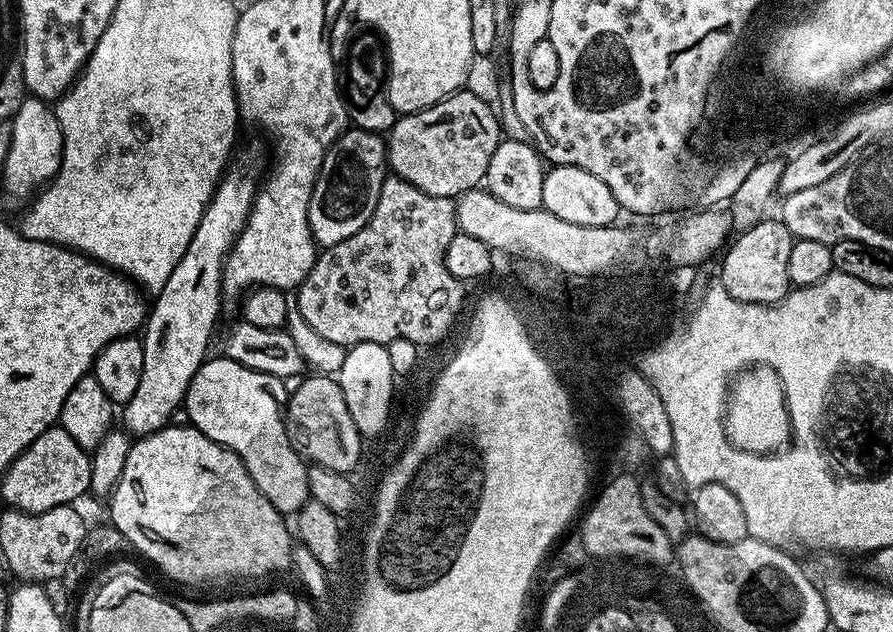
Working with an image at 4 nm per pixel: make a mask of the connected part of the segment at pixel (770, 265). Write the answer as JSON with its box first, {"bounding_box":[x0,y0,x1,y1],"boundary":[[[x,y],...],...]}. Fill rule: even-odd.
{"bounding_box":[718,218,793,304],"boundary":[[[763,218],[752,228],[741,231],[723,253],[724,261],[720,264],[718,282],[726,294],[751,304],[777,304],[783,296],[787,296],[790,285],[786,266],[790,262],[793,239],[790,230],[779,218]]]}

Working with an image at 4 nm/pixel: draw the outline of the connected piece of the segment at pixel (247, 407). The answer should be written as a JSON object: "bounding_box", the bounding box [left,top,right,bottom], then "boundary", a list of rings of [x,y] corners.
{"bounding_box":[182,354,310,514],"boundary":[[[223,354],[217,355],[217,360],[212,359],[205,359],[184,395],[182,412],[188,415],[187,423],[206,434],[206,438],[238,454],[260,493],[281,514],[299,512],[310,498],[309,465],[288,437],[288,425],[282,415],[282,400],[276,397],[276,392],[283,390],[285,381],[281,377],[262,374],[227,360]]]}

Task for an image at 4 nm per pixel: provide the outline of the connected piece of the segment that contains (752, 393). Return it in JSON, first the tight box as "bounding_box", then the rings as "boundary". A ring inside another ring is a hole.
{"bounding_box":[724,365,791,453],"boundary":[[[757,365],[739,373],[729,385],[724,429],[730,442],[748,453],[780,451],[791,441],[791,424],[780,376],[772,367]]]}

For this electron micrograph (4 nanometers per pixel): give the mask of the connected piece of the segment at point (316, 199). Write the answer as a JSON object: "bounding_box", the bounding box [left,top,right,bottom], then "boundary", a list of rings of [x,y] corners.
{"bounding_box":[308,127,389,249],"boundary":[[[349,127],[336,141],[322,162],[322,170],[318,174],[316,184],[310,194],[310,210],[308,221],[312,237],[321,249],[333,248],[338,242],[350,238],[350,234],[358,234],[366,222],[374,214],[374,206],[378,206],[378,194],[382,194],[385,176],[389,175],[388,145],[385,137],[379,132],[367,132],[361,128]]]}

